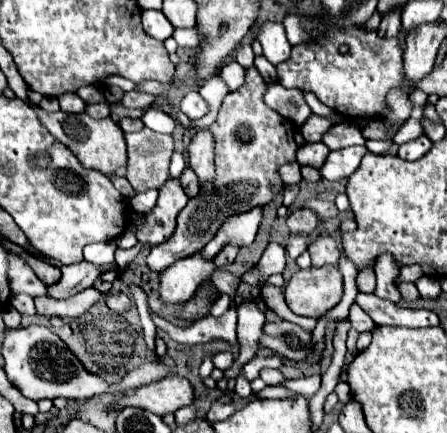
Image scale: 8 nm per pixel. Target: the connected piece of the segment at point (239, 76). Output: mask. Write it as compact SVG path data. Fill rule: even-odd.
M232 60L232 62L228 62L226 66L222 66L222 70L220 70L220 78L228 84L230 92L234 92L234 90L238 90L238 88L244 84L246 68L240 66L236 60Z

